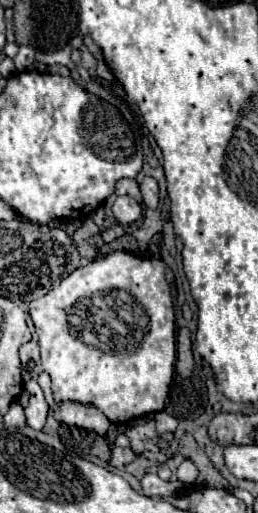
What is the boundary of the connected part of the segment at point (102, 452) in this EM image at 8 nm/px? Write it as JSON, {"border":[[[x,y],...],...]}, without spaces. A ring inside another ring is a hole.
{"border":[[[97,438],[97,440],[95,440],[95,444],[93,444],[93,454],[95,454],[97,458],[105,460],[105,462],[111,458],[111,446],[107,444],[105,438]]]}

